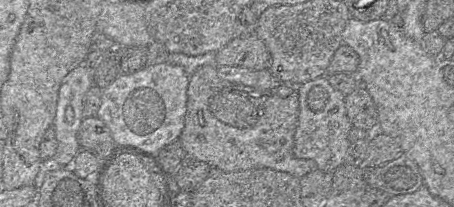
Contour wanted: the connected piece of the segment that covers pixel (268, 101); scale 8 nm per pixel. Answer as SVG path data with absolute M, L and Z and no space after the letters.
M203 65L189 78L185 125L179 141L187 156L208 164L213 170L237 172L270 168L301 178L317 168L310 159L298 159L293 154L294 135L298 124L298 86L280 83L268 90L255 90L222 79L217 65Z

